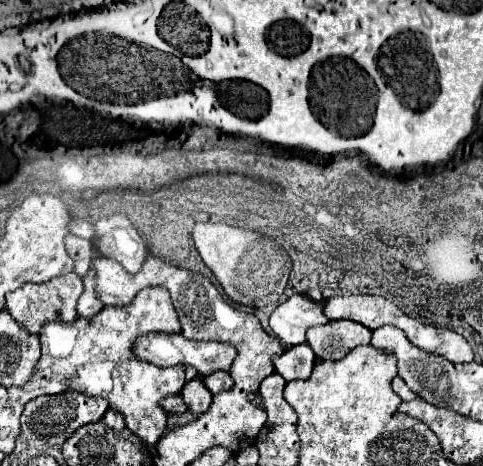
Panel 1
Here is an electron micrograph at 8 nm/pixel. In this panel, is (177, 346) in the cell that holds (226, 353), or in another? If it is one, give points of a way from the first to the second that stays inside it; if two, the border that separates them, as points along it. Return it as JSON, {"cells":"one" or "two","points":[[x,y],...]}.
{"cells":"one","points":[[205,365]]}

